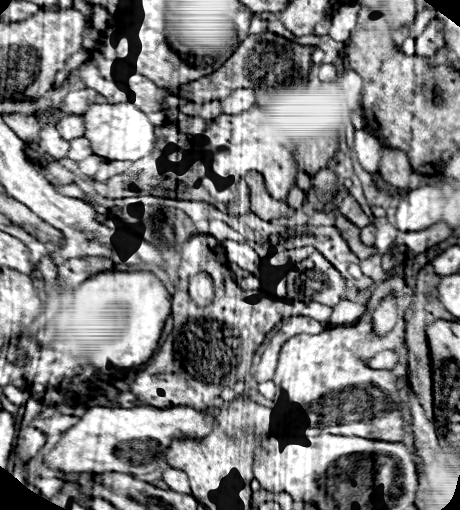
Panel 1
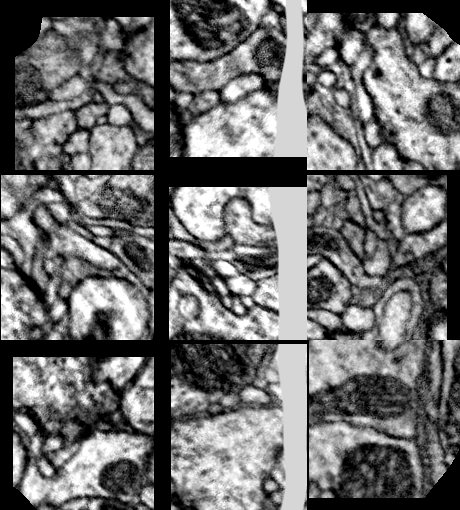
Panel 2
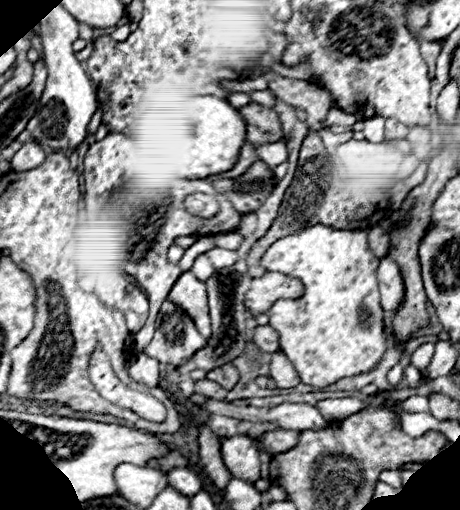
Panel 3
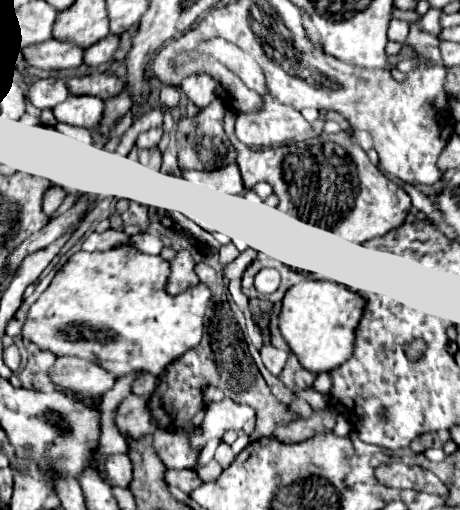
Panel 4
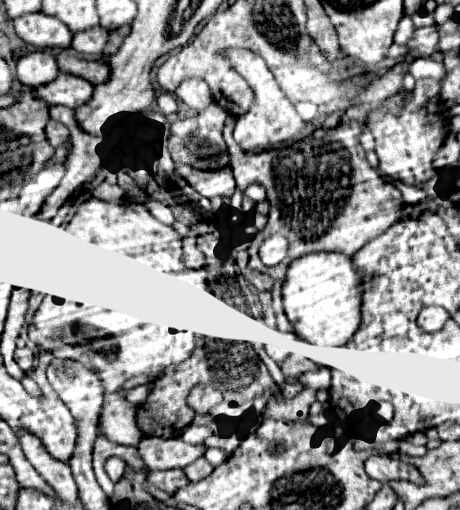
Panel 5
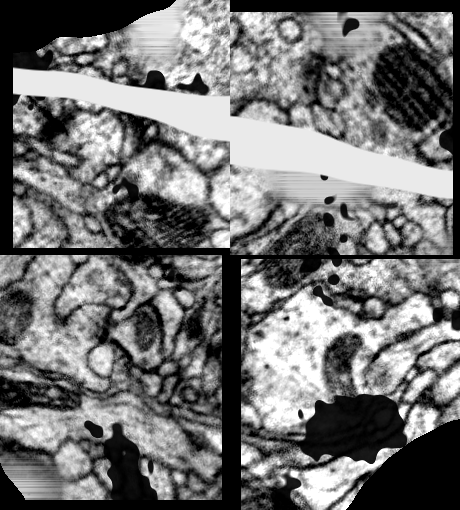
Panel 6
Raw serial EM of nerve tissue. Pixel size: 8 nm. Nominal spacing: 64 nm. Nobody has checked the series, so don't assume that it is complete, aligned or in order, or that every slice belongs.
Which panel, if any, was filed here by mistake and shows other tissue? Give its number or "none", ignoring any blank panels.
none

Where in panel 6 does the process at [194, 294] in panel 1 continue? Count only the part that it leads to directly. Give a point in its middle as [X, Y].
[225, 239]

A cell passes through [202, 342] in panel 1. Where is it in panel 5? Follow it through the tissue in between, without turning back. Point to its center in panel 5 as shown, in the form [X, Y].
[322, 193]

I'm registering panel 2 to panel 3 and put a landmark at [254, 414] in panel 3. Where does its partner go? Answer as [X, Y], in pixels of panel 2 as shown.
[384, 202]

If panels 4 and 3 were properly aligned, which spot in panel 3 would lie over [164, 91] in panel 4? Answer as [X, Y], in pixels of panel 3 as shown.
[176, 402]

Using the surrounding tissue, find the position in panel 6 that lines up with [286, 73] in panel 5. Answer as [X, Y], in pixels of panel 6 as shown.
[54, 279]

